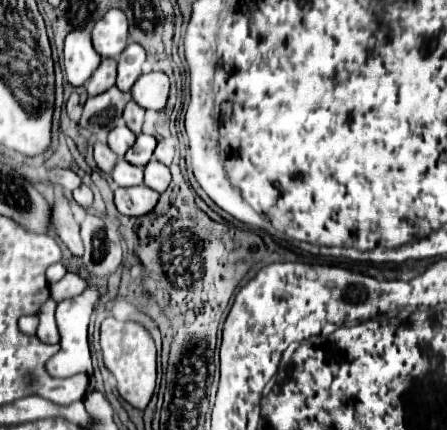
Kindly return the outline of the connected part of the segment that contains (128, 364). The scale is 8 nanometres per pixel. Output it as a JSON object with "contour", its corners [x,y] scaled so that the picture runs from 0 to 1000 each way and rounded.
{"contour":[[[253,735],[226,753],[226,819],[235,851],[262,879],[262,907],[293,944],[324,953],[351,884],[351,814],[338,777],[311,749],[271,749]]]}

